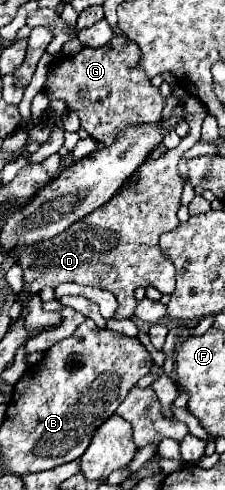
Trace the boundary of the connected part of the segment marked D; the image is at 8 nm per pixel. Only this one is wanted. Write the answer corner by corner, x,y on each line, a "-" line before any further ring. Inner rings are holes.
189,98
185,102
189,106
189,114
193,114
193,118
189,118
189,136
181,140
181,144
175,150
169,150
163,156
157,158
149,158
137,172
137,176
133,178
131,186
121,188
121,192
117,192
105,206
101,206
99,210
91,212
89,216
85,216
83,220
71,224
65,232
37,242
37,244
29,244
29,246
19,246
19,258
17,264
23,270
23,292
27,296
35,296
39,294
43,288
57,288
63,282
75,282
75,284
85,284
85,286
95,286
101,290
109,290
115,294
115,298
119,300
119,316
121,318
131,318
135,312
135,304
137,300
133,298
135,288
143,286
153,286
157,288
161,294
173,294
175,290
175,266
173,262
165,260
161,248
159,248
159,236
177,228
179,220
177,220
177,210
179,210
179,200
181,200
181,192
183,192
183,178
177,174
177,162
183,156
183,152
187,152
189,148
193,148
193,144
199,140
199,132
201,132
201,124
205,120
205,114
201,114
201,110
205,110
201,106
201,102
197,98

